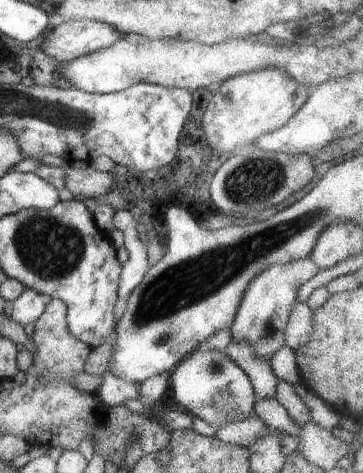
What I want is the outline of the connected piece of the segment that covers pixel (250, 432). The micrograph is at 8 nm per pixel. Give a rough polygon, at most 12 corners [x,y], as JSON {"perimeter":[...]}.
{"perimeter":[[248,417],[216,428],[217,438],[248,448],[272,429]]}

